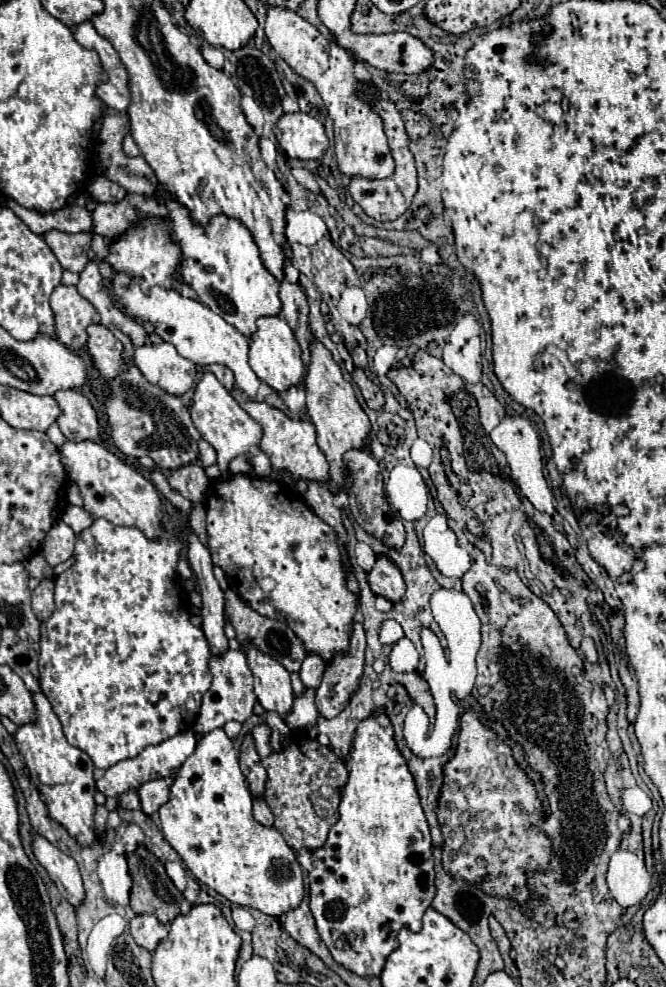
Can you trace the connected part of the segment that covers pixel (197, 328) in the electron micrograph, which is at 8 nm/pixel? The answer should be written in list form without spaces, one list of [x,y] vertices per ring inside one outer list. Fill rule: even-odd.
[[[116,273],[112,277],[114,293],[124,303],[126,317],[140,317],[150,321],[156,327],[156,333],[172,343],[178,353],[192,361],[192,349],[196,349],[196,365],[204,367],[210,363],[222,363],[232,369],[234,373],[234,389],[244,393],[248,399],[256,401],[256,391],[260,387],[260,381],[252,367],[248,365],[248,339],[230,323],[226,323],[220,315],[212,313],[206,305],[182,297],[178,291],[152,287],[150,295],[144,295],[140,289],[140,279],[130,279],[128,275]]]

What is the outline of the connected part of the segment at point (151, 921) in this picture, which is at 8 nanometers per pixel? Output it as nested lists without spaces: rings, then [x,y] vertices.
[[[136,915],[132,921],[130,921],[130,933],[134,937],[134,941],[144,947],[146,951],[154,953],[160,939],[166,939],[168,937],[168,927],[160,925],[156,917],[152,915]]]

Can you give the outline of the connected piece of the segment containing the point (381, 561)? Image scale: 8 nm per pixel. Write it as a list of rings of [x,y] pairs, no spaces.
[[[380,555],[376,559],[374,569],[368,573],[368,583],[376,595],[380,595],[392,603],[398,603],[406,591],[406,585],[404,585],[404,579],[402,579],[398,567],[392,561],[388,561],[384,555]]]

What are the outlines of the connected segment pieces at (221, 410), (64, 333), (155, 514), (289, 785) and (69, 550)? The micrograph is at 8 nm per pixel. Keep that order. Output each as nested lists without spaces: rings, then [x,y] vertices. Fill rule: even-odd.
[[[204,371],[204,379],[194,389],[190,417],[196,425],[196,429],[202,433],[202,437],[216,449],[220,471],[226,471],[230,461],[240,455],[248,457],[248,461],[252,463],[252,469],[258,475],[266,475],[270,471],[270,459],[260,447],[262,427],[230,397],[226,387],[210,371]]]
[[[58,285],[50,295],[50,307],[56,315],[56,335],[66,347],[82,347],[88,341],[88,323],[94,323],[96,309],[74,285]]]
[[[68,441],[64,447],[60,447],[60,453],[68,477],[76,479],[80,487],[84,499],[84,511],[88,511],[92,519],[106,517],[116,525],[134,525],[142,529],[150,539],[156,539],[160,535],[162,529],[160,497],[152,481],[140,475],[134,467],[122,463],[106,447],[92,441],[82,441],[82,443]]]
[[[290,735],[290,745],[280,753],[270,753],[262,759],[268,771],[266,803],[274,813],[274,827],[284,835],[284,841],[294,849],[320,849],[326,843],[330,827],[340,819],[338,805],[342,801],[344,783],[348,783],[346,763],[330,749],[320,745],[310,735]],[[306,739],[306,741],[292,741]]]
[[[56,521],[42,543],[42,555],[54,567],[54,565],[66,561],[68,557],[72,557],[74,541],[76,541],[74,531],[66,523]]]

